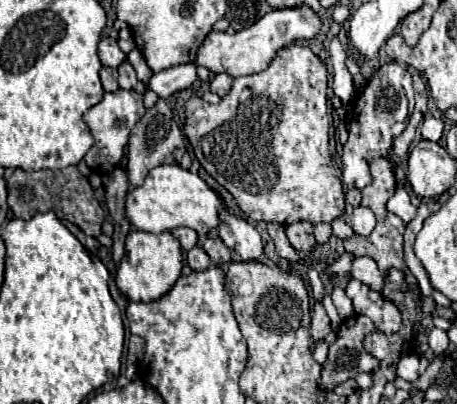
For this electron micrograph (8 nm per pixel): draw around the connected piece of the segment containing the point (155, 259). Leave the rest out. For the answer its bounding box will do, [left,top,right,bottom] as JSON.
[115,230,183,302]

